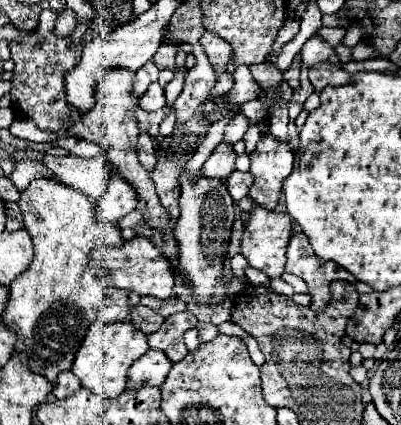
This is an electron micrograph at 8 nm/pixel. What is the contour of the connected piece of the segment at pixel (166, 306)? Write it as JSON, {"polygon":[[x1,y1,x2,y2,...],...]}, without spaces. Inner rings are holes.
{"polygon":[[143,296,143,298,141,298,141,304,149,306,149,308,155,310,155,312,159,312,163,318,173,316,173,314,177,314,177,312,183,312,183,310,187,308,185,302,179,300,179,298,171,298,171,300,153,300,151,296]]}

